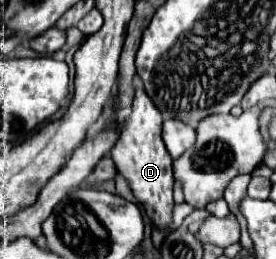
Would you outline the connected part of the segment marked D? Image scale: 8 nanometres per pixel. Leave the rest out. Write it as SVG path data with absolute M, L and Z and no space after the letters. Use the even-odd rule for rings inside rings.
M137 90L133 100L133 112L125 120L121 136L117 144L111 150L111 158L115 160L115 166L119 174L125 176L129 182L129 188L137 202L145 208L145 214L151 218L155 228L169 228L171 214L173 214L173 160L169 152L165 150L165 144L161 140L161 114L145 94L145 90Z

